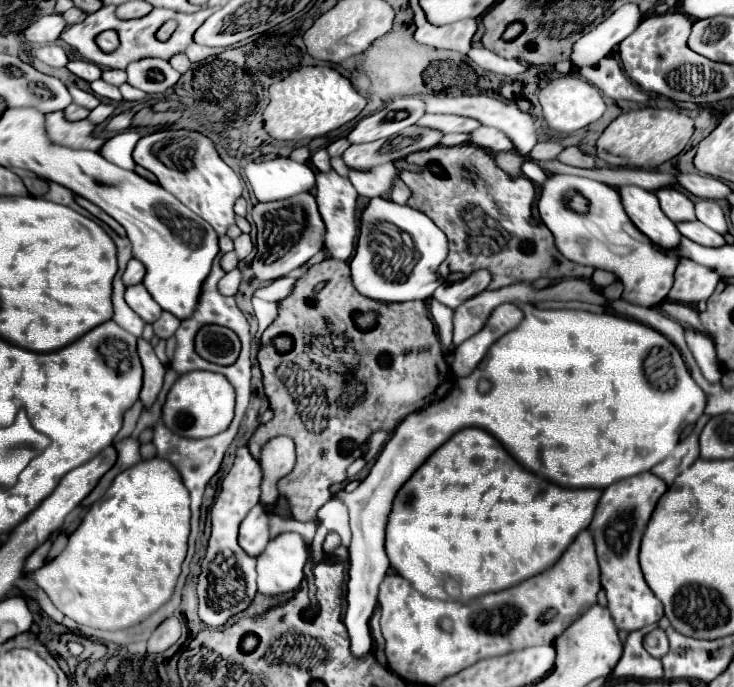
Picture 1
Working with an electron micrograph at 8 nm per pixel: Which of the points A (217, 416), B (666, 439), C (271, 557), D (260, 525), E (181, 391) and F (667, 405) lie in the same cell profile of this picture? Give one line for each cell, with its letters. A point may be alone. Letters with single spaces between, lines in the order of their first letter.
A E
B F
C
D

